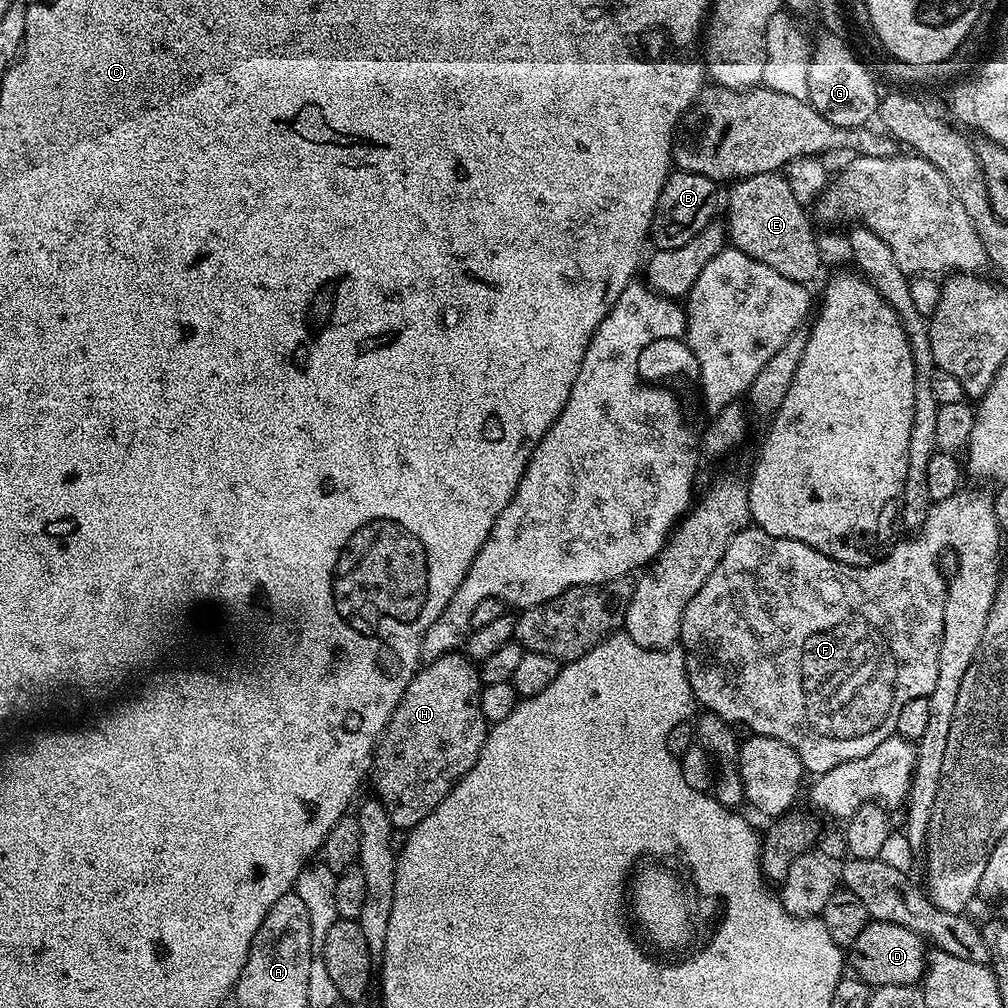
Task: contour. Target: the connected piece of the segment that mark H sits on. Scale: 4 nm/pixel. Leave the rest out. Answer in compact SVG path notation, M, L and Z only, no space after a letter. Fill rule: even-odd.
M452 652L431 666L421 667L415 678L406 686L406 694L398 702L390 722L385 726L376 752L372 755L370 784L376 787L375 795L386 806L393 829L410 830L433 812L454 790L459 780L478 762L478 754L488 736L489 723L484 719L480 705L480 674L477 665L467 655Z

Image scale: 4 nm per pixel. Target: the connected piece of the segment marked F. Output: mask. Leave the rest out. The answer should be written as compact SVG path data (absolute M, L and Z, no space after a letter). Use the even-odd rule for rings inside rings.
M961 490L950 498L933 503L923 528L911 533L907 537L909 540L897 539L880 559L867 566L843 564L806 546L806 542L798 542L790 538L774 538L755 526L743 528L730 542L726 554L722 554L722 562L714 566L714 574L710 574L710 578L702 582L702 590L698 590L694 598L690 598L690 606L686 606L686 614L682 614L682 630L678 644L684 653L684 665L695 703L701 709L713 712L730 725L741 724L755 735L778 738L778 742L786 742L786 746L790 746L798 754L805 773L821 776L826 774L826 770L834 770L834 766L842 766L842 762L854 762L854 758L866 758L866 754L870 754L870 750L874 750L878 742L886 742L886 738L895 733L898 726L898 713L901 712L902 706L906 706L906 702L914 698L926 696L930 702L930 719L922 738L916 744L916 765L906 801L908 841L912 848L923 849L928 843L930 818L934 810L938 786L942 782L942 762L946 759L946 742L950 742L950 725L954 722L954 706L958 703L958 690L962 687L962 678L965 677L966 670L970 670L970 662L974 662L974 654L978 654L978 646L986 630L986 618L990 618L990 606L994 606L994 598L1002 579L999 548L1002 530L997 526L992 497L990 492ZM948 551L958 554L958 570L951 573L952 581L947 588L944 585L942 557Z

